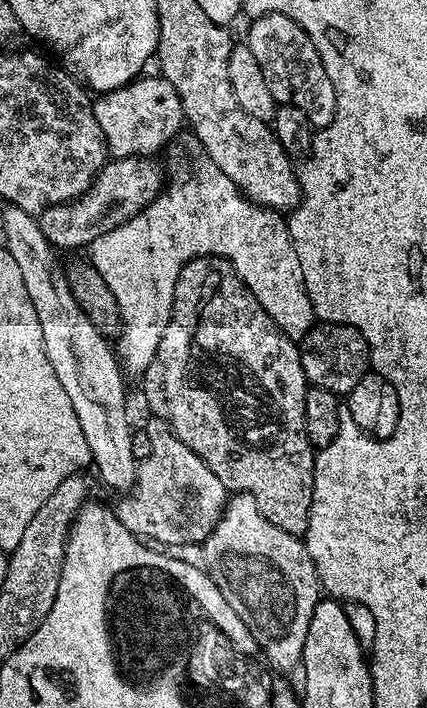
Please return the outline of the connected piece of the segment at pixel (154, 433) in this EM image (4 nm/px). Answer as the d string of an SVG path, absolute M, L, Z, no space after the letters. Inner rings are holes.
M152 418L147 432L151 443L150 456L139 461L136 484L130 494L119 497L120 505L115 505L115 514L126 530L149 541L157 540L152 541L157 545L203 545L224 513L226 489L222 482L218 482L214 470L210 470L210 466L206 466L206 462L182 442L182 438L172 433L167 422Z

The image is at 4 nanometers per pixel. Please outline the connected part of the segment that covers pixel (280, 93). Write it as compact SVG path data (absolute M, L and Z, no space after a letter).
M284 14L257 16L249 24L252 25L248 28L246 43L254 50L258 66L262 66L266 86L270 86L277 105L293 104L310 118L313 129L326 127L336 113L334 82L330 82L330 74L326 74L326 66L322 66L322 58L306 30Z

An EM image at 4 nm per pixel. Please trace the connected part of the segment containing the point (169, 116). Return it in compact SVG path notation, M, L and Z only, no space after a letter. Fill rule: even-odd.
M159 74L148 75L141 75L132 83L122 86L118 90L101 92L95 97L92 109L102 126L102 134L109 153L115 159L121 160L127 156L155 157L157 155L155 152L162 151L179 134L180 127L182 129L185 127L182 98L178 98L178 90L174 90L174 86L170 86L170 82Z

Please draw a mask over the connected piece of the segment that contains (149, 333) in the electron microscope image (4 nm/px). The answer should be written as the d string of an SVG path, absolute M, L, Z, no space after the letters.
M199 158L200 160L192 160L189 164L184 164L176 172L176 180L169 179L166 184L166 191L157 196L154 202L150 202L150 206L146 206L134 218L130 218L130 222L126 222L122 226L118 226L113 232L107 232L105 236L100 236L90 246L90 263L98 270L98 274L102 274L102 278L106 282L106 286L110 286L110 290L114 294L114 298L118 302L118 310L120 311L121 330L114 351L119 359L119 363L123 365L129 372L132 371L136 378L143 377L146 369L150 366L150 362L154 358L154 350L158 350L158 342L162 342L162 334L166 334L166 326L172 317L172 303L174 302L174 286L178 282L178 274L182 274L182 270L194 258L199 256L223 256L229 260L234 266L234 270L238 274L238 278L242 278L242 282L252 291L254 298L258 298L258 302L262 306L262 310L266 310L266 314L270 314L270 318L274 318L274 322L280 327L289 338L297 342L303 340L304 336L316 320L314 314L314 306L310 306L310 294L304 285L302 278L302 265L298 263L298 254L292 245L292 239L288 233L288 225L285 217L279 212L262 208L255 204L254 201L248 199L241 192L240 188L234 182L230 182L230 178L226 178L226 174L222 174L222 170L218 170L218 166L214 166L214 162L207 158Z

